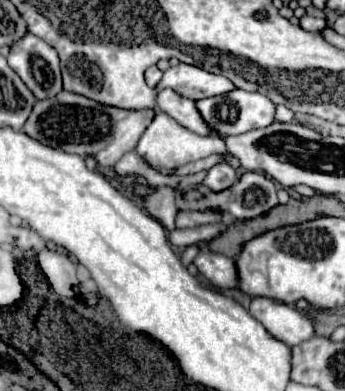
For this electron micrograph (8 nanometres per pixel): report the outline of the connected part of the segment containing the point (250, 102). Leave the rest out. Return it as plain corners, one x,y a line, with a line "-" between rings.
232,90
222,96
198,100
196,108
206,124
222,136
266,128
274,122
274,104
266,96
246,90

